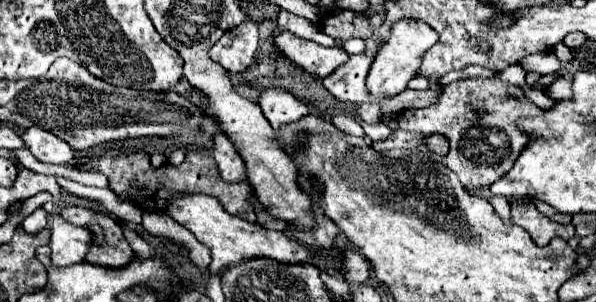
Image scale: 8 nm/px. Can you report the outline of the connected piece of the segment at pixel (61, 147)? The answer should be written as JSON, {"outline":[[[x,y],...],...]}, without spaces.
{"outline":[[[28,128],[20,134],[20,138],[24,140],[26,148],[34,154],[36,160],[40,162],[48,162],[48,164],[68,164],[74,158],[72,148],[60,140],[58,136],[54,136],[48,130],[42,128]]]}

